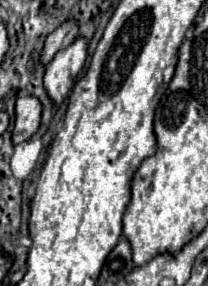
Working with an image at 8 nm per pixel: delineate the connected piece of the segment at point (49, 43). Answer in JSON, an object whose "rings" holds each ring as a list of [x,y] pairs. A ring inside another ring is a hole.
{"rings":[[[68,18],[66,22],[62,22],[48,38],[44,44],[44,52],[42,52],[42,64],[48,64],[54,54],[66,46],[70,46],[76,38],[76,20]]]}

